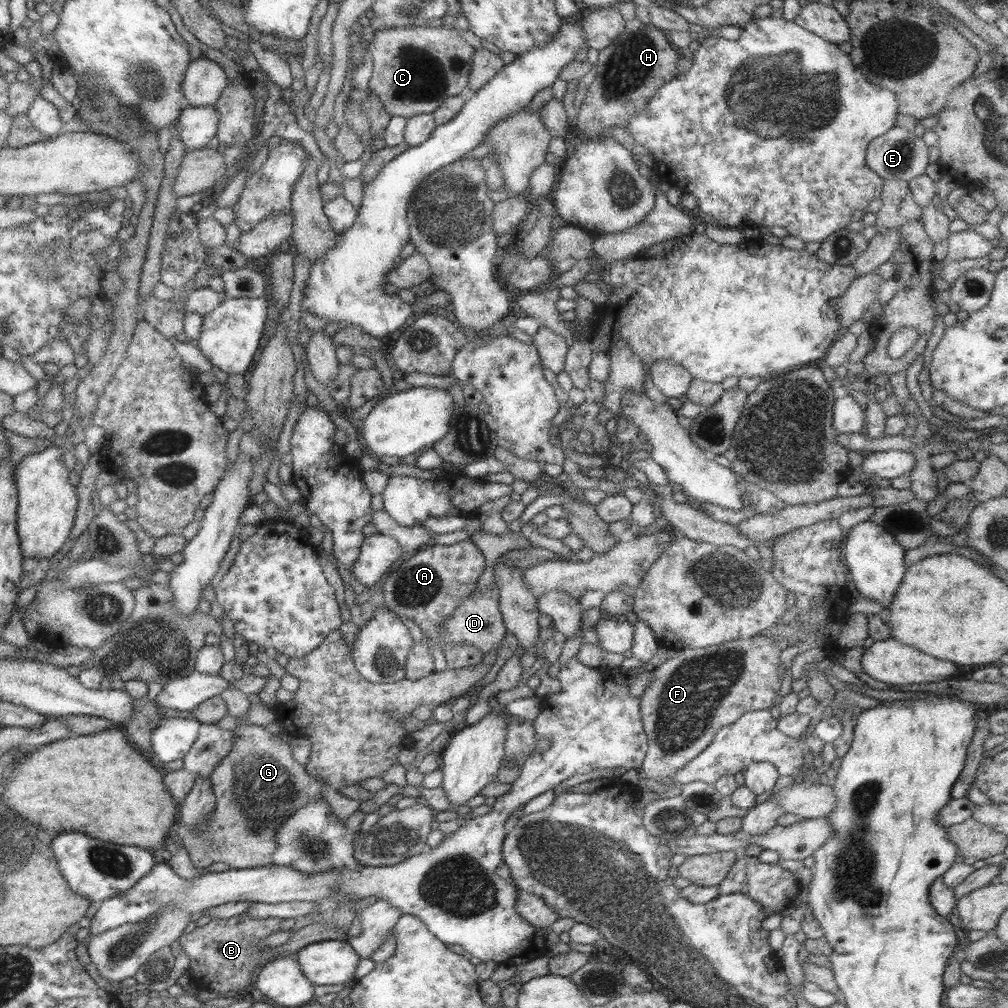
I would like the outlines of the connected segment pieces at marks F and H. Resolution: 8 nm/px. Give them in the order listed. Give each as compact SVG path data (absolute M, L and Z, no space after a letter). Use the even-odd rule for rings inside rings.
M757 634L751 638L731 639L729 642L704 648L684 649L674 658L656 666L653 669L653 680L638 697L642 729L648 742L640 770L647 782L660 790L673 787L670 774L683 768L684 764L709 746L722 726L735 722L744 712L769 709L779 690L778 668L782 666L779 661L781 651L771 636Z
M636 17L626 21L623 31L611 44L598 51L597 61L593 66L593 82L586 86L585 98L576 113L574 125L579 138L600 138L610 134L613 126L627 131L631 115L639 112L662 84L680 74L677 71L679 57L662 30L651 24L642 24Z

